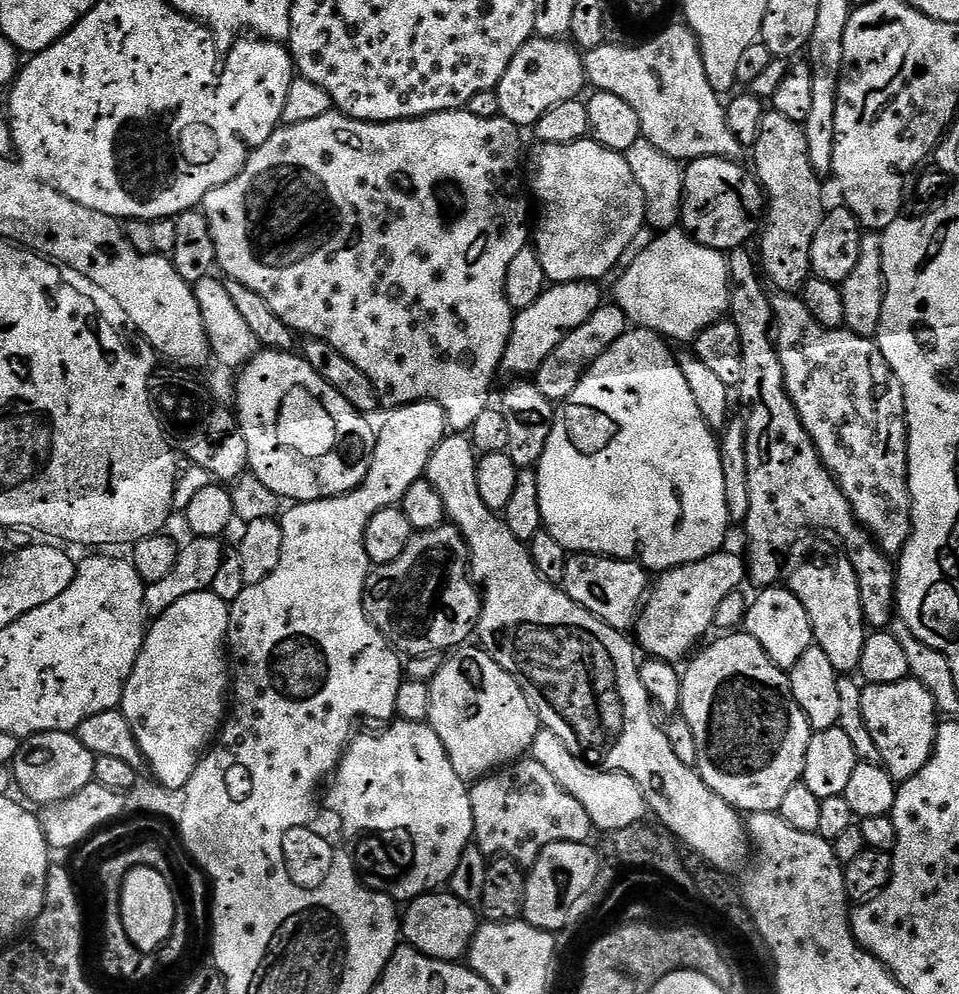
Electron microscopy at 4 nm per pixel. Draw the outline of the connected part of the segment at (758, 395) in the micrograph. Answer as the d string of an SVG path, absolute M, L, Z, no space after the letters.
M747 247L734 248L728 256L730 319L738 326L738 332L742 338L743 373L738 389L738 395L740 395L738 404L739 407L740 404L744 407L742 419L747 428L746 462L750 470L750 514L742 525L743 531L748 531L747 579L753 580L757 584L755 587L760 590L779 585L782 580L780 563L784 560L784 551L799 538L800 532L806 531L807 528L829 528L830 531L837 532L844 539L845 546L848 547L846 555L858 574L865 621L873 629L887 629L893 623L896 608L896 568L893 561L892 564L888 561L891 560L889 553L883 552L880 545L857 524L846 494L842 494L838 482L821 462L810 434L806 434L798 418L798 410L794 410L794 402L790 402L790 394L784 385L782 362L776 353L772 298L769 289L764 289L765 281L762 279L757 257L755 255L752 257L748 251Z

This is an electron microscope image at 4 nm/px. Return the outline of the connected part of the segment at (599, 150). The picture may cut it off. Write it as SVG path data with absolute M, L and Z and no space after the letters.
M591 138L569 144L546 144L539 150L534 200L540 203L540 229L537 232L535 229L534 247L540 255L544 273L552 284L569 284L575 280L603 281L603 276L612 271L615 273L621 267L620 259L629 255L628 247L646 228L644 195L630 170L627 155L604 148Z

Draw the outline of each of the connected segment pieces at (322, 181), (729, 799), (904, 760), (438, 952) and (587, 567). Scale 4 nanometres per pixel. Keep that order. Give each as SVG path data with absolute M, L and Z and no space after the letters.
M333 110L322 118L314 118L314 122L284 124L277 128L274 135L262 146L251 149L248 161L244 163L244 169L234 179L222 186L218 186L214 190L210 190L210 194L206 194L202 211L207 216L210 222L210 230L214 234L216 258L219 267L222 269L222 272L224 268L225 274L223 273L223 275L225 277L233 276L234 279L232 280L237 285L249 288L255 294L261 295L266 303L269 304L270 310L277 315L277 318L286 327L291 328L293 333L313 340L325 340L327 344L334 346L334 350L338 350L346 358L350 358L350 362L354 362L354 366L358 366L358 370L362 370L366 374L366 378L370 378L370 382L376 384L381 397L387 403L389 400L389 405L399 406L401 404L413 404L419 400L433 400L446 410L448 426L453 433L467 433L474 426L475 420L482 415L482 410L490 407L488 395L492 392L492 383L496 380L496 372L499 373L501 371L500 363L502 362L504 351L508 345L508 339L512 333L512 321L514 319L514 309L512 309L510 302L506 298L506 276L510 270L510 262L514 262L514 258L518 258L520 251L529 247L530 244L530 228L528 232L528 200L530 204L530 196L529 193L528 196L524 193L524 144L520 141L520 136L522 136L521 129L517 128L515 124L510 123L510 121L505 120L501 115L494 118L478 118L467 110L439 112L438 114L430 114L429 116L419 116L416 120L392 120L389 124L372 124L368 120L355 120L344 115L343 112Z
M732 630L727 634L720 634L720 637L709 648L702 648L687 661L687 663L689 662L688 669L685 667L680 677L682 698L680 699L679 715L684 716L686 722L690 722L690 730L694 730L694 742L698 742L698 758L694 767L700 773L700 777L706 782L706 786L710 786L710 790L714 790L714 794L721 796L727 804L731 804L733 808L739 810L741 813L779 812L786 793L804 779L806 746L810 746L810 738L814 731L808 725L806 714L798 706L798 702L794 698L792 687L788 681L789 673L785 669L778 667L768 657L766 650L762 650L762 646L758 646L755 638L743 630Z
M909 678L893 684L867 685L862 694L862 718L866 718L866 730L874 737L874 746L878 746L880 763L893 780L914 778L926 766L936 741L938 711L930 690L922 682Z
M432 890L416 897L405 908L408 909L402 912L402 936L411 947L435 960L460 962L467 957L478 927L478 912L473 905L459 900L451 891Z
M572 554L565 565L562 583L564 593L578 606L590 610L612 628L628 630L635 625L642 605L650 592L650 572L636 560L621 560L615 556Z

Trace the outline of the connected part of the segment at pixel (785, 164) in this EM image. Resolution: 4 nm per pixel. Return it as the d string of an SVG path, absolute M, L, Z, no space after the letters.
M774 110L765 111L762 126L758 130L758 138L751 149L752 160L756 163L754 175L760 181L760 187L766 193L766 227L763 229L764 241L760 244L759 255L762 257L762 268L767 279L776 283L780 290L800 290L812 276L812 259L810 250L814 236L818 234L820 223L824 221L824 188L821 177L816 175L810 160L810 146L806 144L804 125L792 122L786 114L778 114Z

